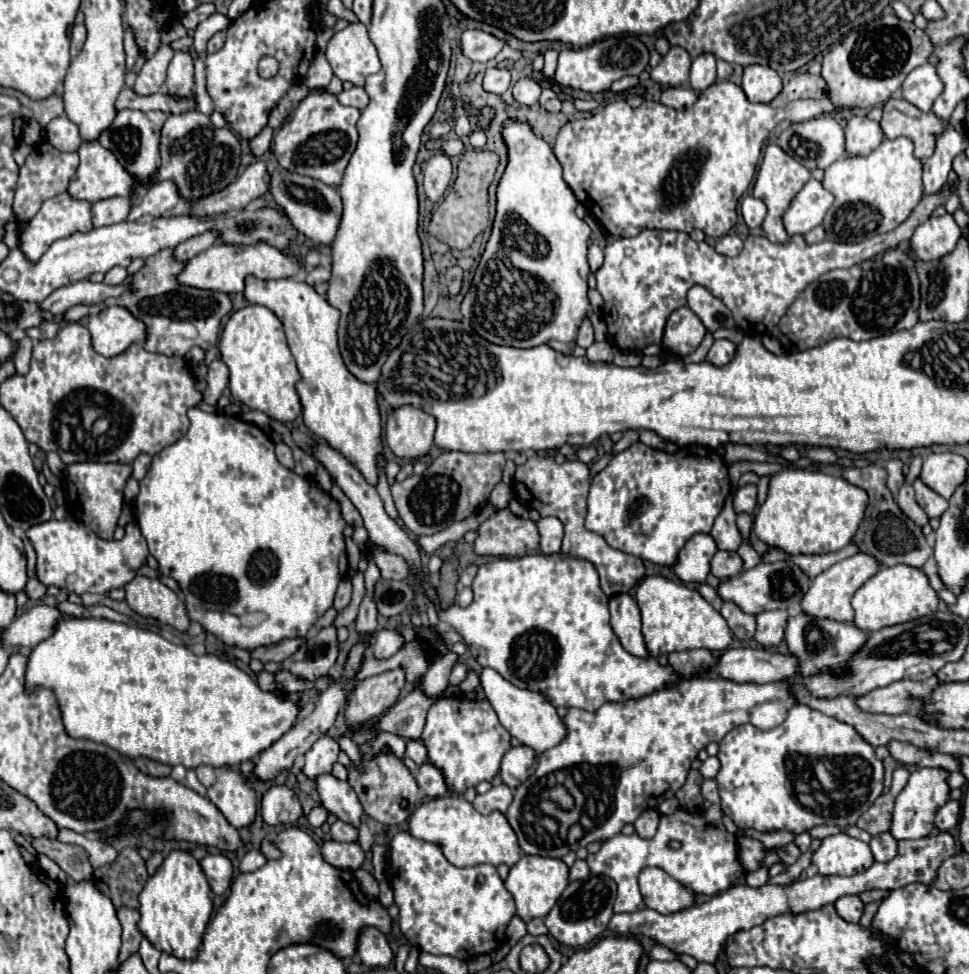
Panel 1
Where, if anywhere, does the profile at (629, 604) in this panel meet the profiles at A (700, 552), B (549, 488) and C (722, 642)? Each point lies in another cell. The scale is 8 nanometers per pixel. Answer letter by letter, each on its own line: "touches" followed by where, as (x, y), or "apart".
A: apart
B: touches (618, 594)
C: touches (641, 626)

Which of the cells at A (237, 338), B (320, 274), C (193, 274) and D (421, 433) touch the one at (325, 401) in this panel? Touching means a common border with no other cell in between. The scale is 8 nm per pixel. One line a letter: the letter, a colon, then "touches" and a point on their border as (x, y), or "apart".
A: touches (288, 347)
B: touches (312, 288)
C: touches (265, 279)
D: touches (382, 430)

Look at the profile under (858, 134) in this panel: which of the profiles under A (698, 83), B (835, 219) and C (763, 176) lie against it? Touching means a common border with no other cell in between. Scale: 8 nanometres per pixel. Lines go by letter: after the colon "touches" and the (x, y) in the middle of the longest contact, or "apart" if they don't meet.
A: apart
B: touches (866, 152)
C: apart

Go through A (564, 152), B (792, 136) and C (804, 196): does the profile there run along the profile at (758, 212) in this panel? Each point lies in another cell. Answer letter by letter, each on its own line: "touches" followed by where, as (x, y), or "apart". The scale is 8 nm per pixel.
A: touches (739, 202)
B: apart
C: apart

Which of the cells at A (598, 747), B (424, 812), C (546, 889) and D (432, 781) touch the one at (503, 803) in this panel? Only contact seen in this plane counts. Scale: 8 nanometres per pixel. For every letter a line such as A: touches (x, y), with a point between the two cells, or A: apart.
A: touches (511, 803)
B: touches (483, 813)
C: apart
D: apart

